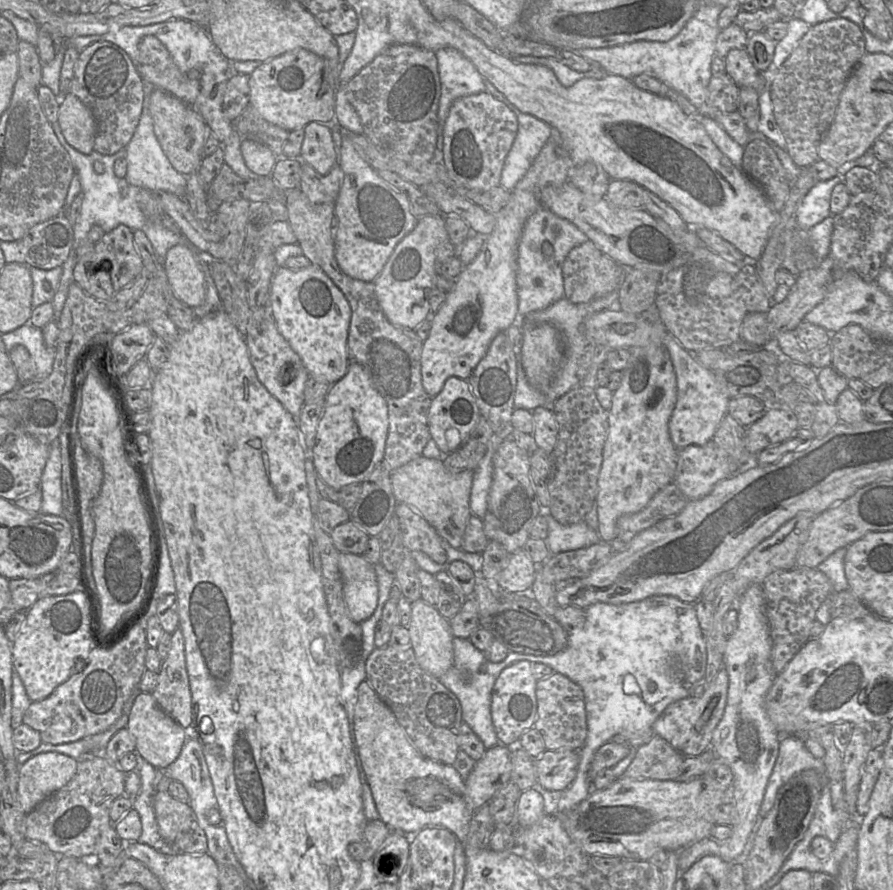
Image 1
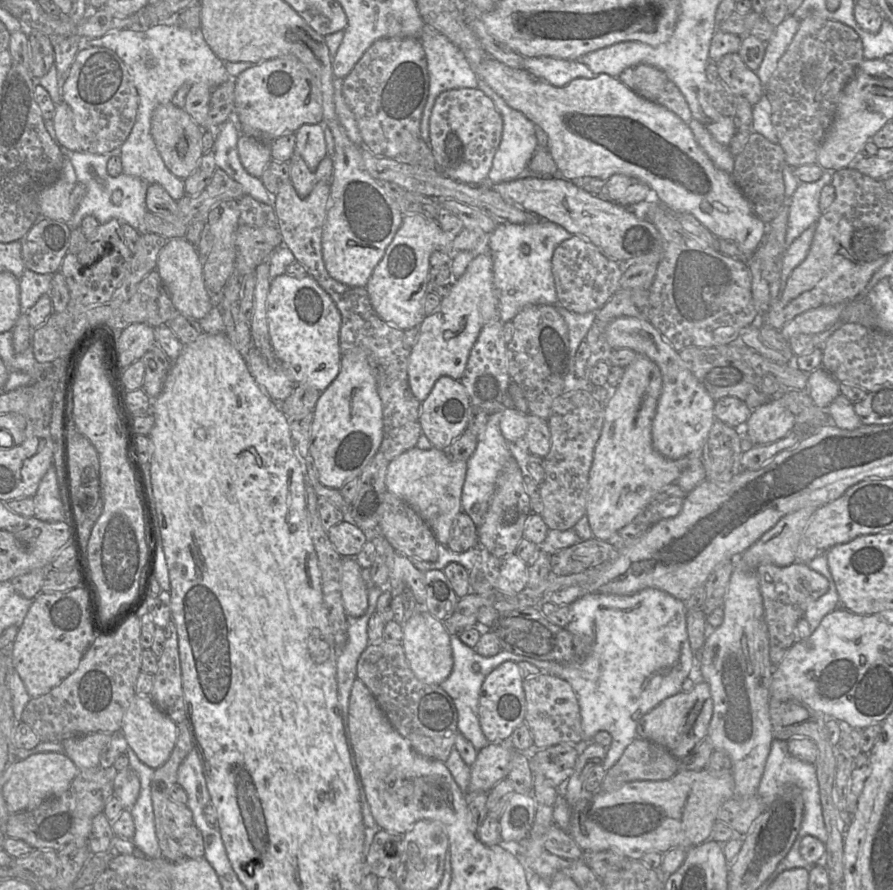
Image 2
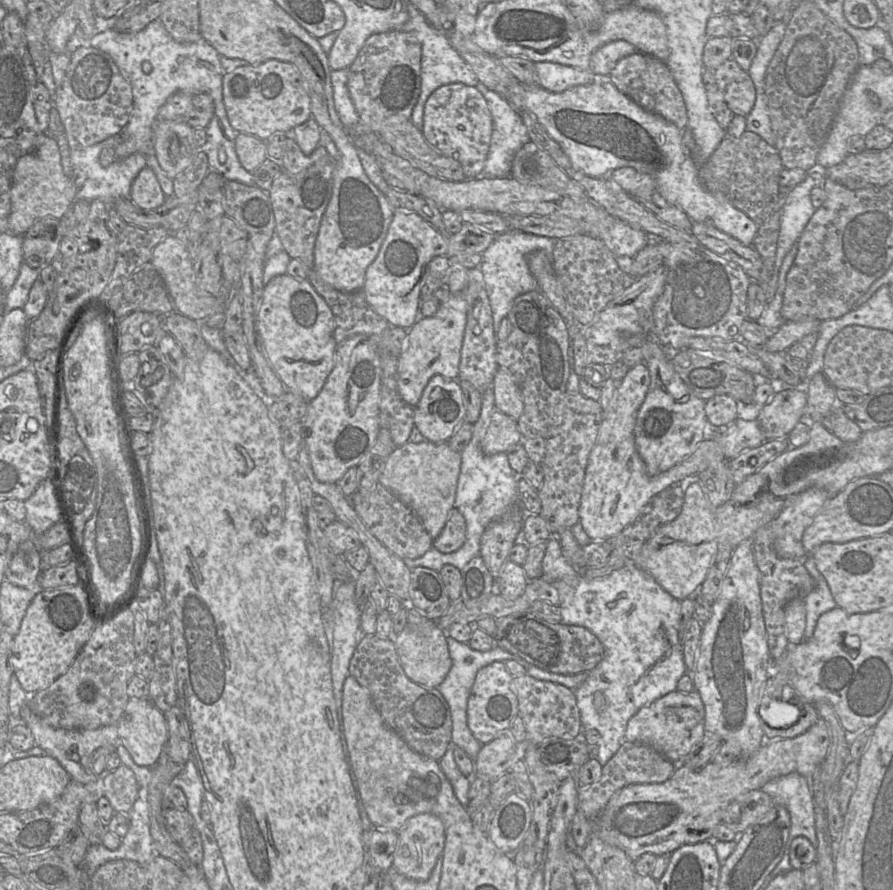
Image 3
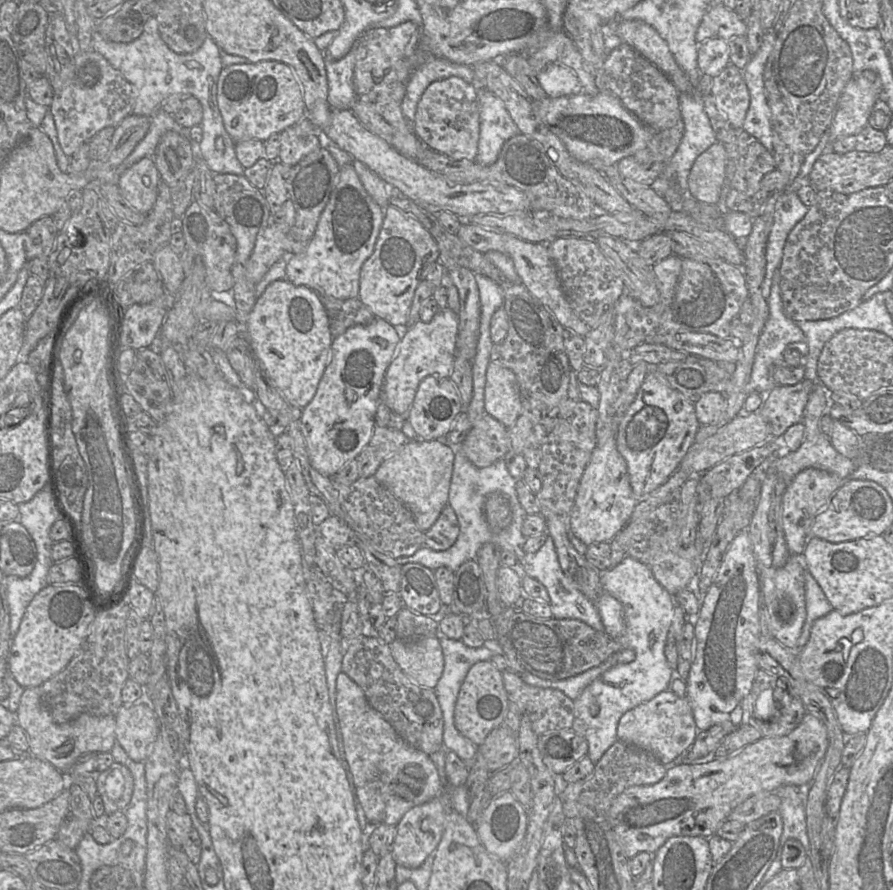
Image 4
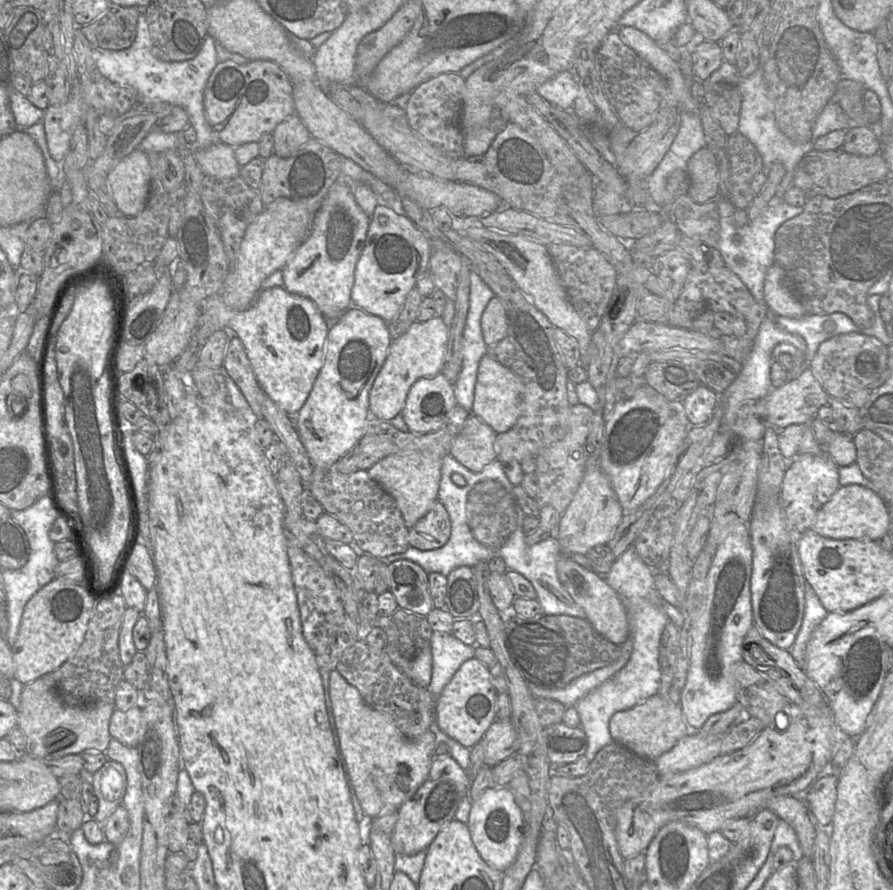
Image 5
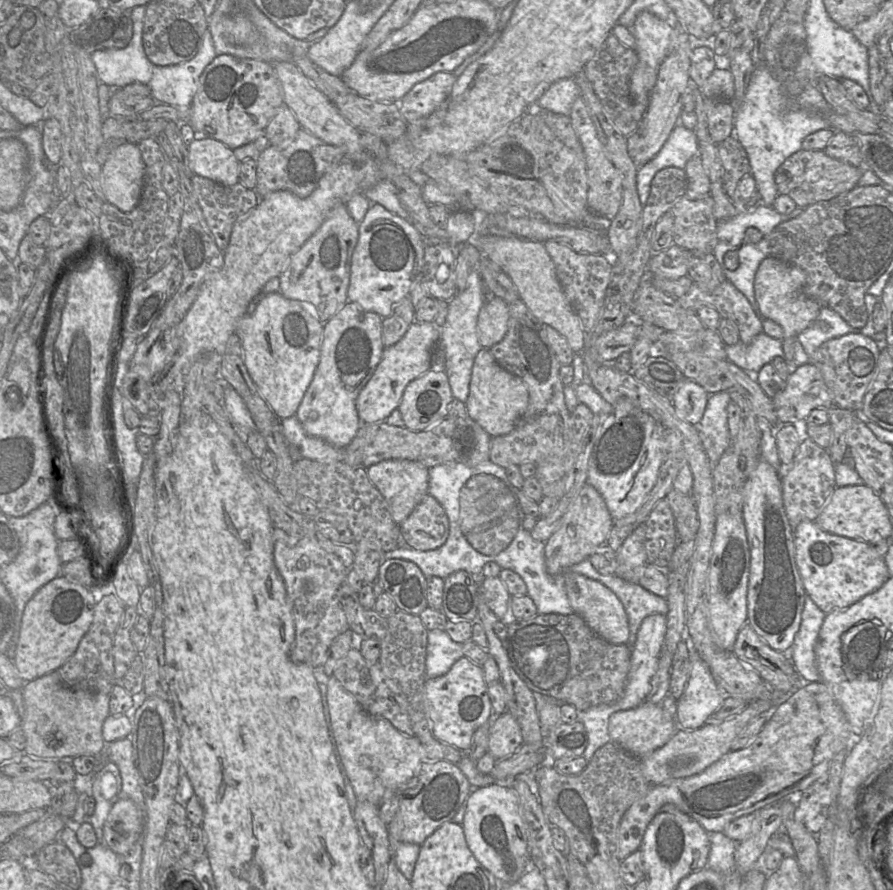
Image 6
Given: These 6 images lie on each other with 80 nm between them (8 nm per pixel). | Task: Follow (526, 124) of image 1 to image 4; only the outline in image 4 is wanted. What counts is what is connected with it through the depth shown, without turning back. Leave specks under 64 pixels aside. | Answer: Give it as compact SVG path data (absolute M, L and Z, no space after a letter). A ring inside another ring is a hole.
M486 89L478 90L480 104L480 134L475 161L493 164L504 143L520 133L503 101Z

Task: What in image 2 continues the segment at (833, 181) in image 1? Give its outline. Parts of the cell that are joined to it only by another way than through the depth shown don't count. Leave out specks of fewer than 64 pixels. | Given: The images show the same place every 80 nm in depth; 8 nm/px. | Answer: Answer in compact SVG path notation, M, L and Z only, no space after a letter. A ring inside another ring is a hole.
M825 171L814 182L801 182L788 199L789 217L785 238L785 248L809 226L816 224L822 211L819 207L820 193L824 186L831 184L831 172Z

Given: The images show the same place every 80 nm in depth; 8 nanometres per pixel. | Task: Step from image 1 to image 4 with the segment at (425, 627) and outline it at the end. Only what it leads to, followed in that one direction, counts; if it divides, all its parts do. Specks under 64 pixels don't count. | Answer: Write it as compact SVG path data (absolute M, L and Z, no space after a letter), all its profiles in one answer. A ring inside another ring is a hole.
M438 636L414 641L396 638L389 646L395 662L406 676L419 686L435 688L444 669L443 652Z

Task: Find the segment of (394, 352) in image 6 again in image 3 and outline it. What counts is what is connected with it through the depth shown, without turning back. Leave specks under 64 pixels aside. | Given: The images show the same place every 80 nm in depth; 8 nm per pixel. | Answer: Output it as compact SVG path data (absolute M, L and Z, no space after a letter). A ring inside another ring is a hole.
M478 268L468 270L473 270L473 278L460 293L450 294L445 302L440 303L433 316L421 318L407 330L406 347L398 358L397 387L402 399L411 406L415 407L419 403L425 387L433 376L459 378L467 312L469 305L473 303L481 290L482 283Z

